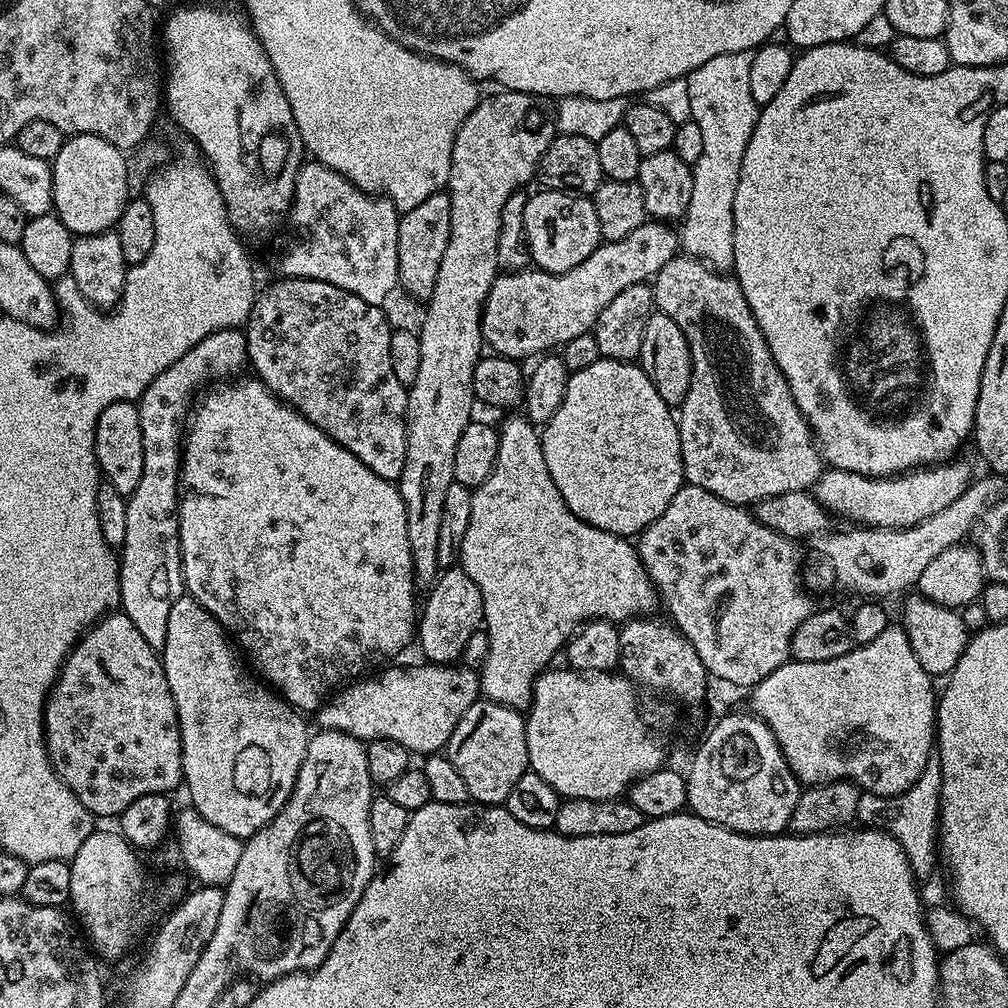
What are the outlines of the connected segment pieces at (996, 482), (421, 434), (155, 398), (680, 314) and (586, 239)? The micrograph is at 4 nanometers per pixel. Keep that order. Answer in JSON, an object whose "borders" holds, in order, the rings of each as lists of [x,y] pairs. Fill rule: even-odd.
{"borders":[[[[987,474],[973,479],[962,495],[946,510],[926,518],[926,522],[915,524],[913,528],[866,528],[855,527],[848,534],[829,531],[826,538],[811,541],[816,557],[812,566],[807,567],[806,584],[809,589],[821,588],[828,592],[837,584],[844,592],[857,592],[860,598],[884,598],[891,592],[904,592],[916,588],[918,578],[922,578],[922,570],[942,554],[942,550],[953,548],[965,539],[964,535],[975,529],[986,509],[991,508],[999,500],[1005,499],[1005,477]]],[[[497,91],[497,96],[485,95],[476,109],[464,119],[454,138],[454,150],[450,162],[450,174],[446,191],[450,198],[450,238],[446,242],[446,254],[442,254],[442,266],[438,266],[438,278],[434,278],[434,294],[426,302],[424,321],[418,327],[422,346],[422,363],[418,375],[408,388],[408,429],[406,430],[406,466],[398,481],[400,497],[406,506],[406,534],[410,534],[412,569],[417,585],[436,583],[442,569],[438,562],[438,525],[442,522],[442,497],[454,483],[454,450],[458,450],[458,438],[473,419],[472,383],[474,366],[480,361],[484,335],[480,330],[484,299],[490,294],[498,269],[498,230],[502,222],[502,206],[510,194],[521,191],[537,175],[542,154],[554,135],[551,123],[532,128],[533,97],[526,92]]],[[[223,328],[210,333],[174,366],[154,378],[138,401],[142,426],[142,482],[138,482],[138,490],[127,497],[126,538],[118,554],[119,607],[124,616],[134,622],[134,630],[138,630],[138,634],[142,634],[142,638],[146,638],[155,650],[163,649],[170,610],[186,592],[178,522],[180,462],[186,425],[197,399],[196,391],[203,384],[228,382],[239,377],[247,364],[248,343],[243,331],[240,328]]],[[[678,254],[673,260],[666,262],[666,266],[662,266],[662,270],[658,270],[650,287],[655,307],[662,314],[674,318],[674,322],[678,322],[678,330],[682,330],[682,334],[686,334],[686,342],[690,346],[690,358],[692,359],[690,390],[686,390],[686,398],[678,405],[685,481],[694,486],[702,486],[702,490],[710,490],[710,494],[714,494],[726,502],[741,506],[755,506],[760,501],[769,500],[778,494],[809,491],[825,471],[826,461],[820,454],[820,449],[812,434],[812,428],[806,422],[802,410],[798,410],[798,402],[794,402],[794,394],[790,392],[790,386],[786,382],[782,370],[778,368],[778,362],[774,362],[774,354],[770,354],[770,346],[766,346],[766,338],[750,310],[750,302],[746,302],[746,294],[742,294],[742,286],[736,280],[735,275],[718,272],[694,256]]],[[[539,190],[532,192],[524,207],[524,239],[528,241],[528,255],[531,263],[541,272],[569,272],[578,266],[578,262],[586,262],[590,254],[602,242],[598,230],[598,214],[594,214],[591,199],[584,194],[573,194],[559,190]]]]}

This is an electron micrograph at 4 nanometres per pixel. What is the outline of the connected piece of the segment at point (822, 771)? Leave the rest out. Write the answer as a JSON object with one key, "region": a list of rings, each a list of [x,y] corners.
{"region":[[[889,626],[874,642],[853,647],[852,651],[826,662],[789,659],[751,689],[751,711],[768,723],[801,785],[849,780],[875,796],[897,796],[918,782],[922,770],[926,770],[934,756],[938,692],[932,689],[932,684],[933,677],[922,670],[908,633],[903,627]]]}

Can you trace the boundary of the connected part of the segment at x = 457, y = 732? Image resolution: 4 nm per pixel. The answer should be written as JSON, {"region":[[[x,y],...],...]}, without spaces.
{"region":[[[481,698],[469,706],[458,726],[454,726],[446,755],[454,770],[462,774],[462,782],[466,782],[468,795],[475,803],[503,805],[510,790],[514,790],[518,783],[518,778],[529,771],[525,717],[515,708]]]}

